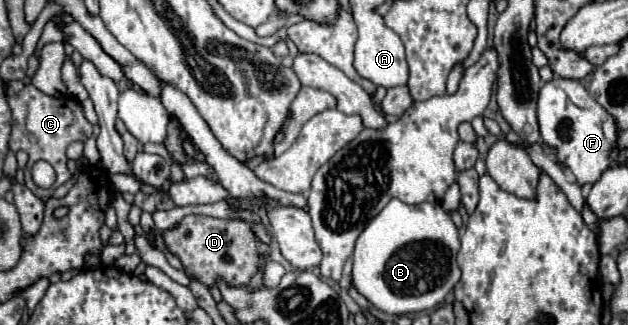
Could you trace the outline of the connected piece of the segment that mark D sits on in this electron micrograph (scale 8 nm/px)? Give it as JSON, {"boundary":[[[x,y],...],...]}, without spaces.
{"boundary":[[[191,214],[185,216],[177,226],[161,232],[167,250],[177,256],[189,278],[199,280],[207,288],[213,288],[219,278],[227,282],[227,286],[245,286],[263,264],[265,256],[269,256],[269,244],[261,242],[253,234],[253,224],[237,218],[213,218]]]}

